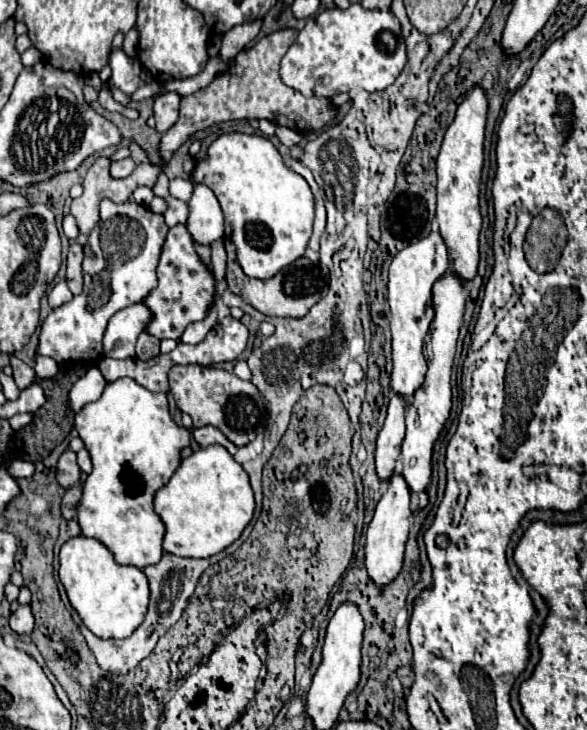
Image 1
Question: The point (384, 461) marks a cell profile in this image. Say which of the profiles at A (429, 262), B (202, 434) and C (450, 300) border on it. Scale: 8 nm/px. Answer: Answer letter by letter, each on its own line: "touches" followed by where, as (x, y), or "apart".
A: touches (401, 396)
B: apart
C: touches (404, 429)

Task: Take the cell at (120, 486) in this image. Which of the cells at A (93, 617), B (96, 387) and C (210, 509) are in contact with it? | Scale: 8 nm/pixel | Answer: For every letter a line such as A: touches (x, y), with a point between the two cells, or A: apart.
A: touches (111, 552)
B: touches (93, 401)
C: touches (155, 509)

